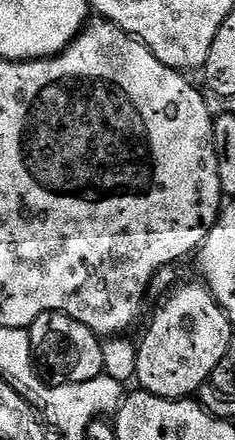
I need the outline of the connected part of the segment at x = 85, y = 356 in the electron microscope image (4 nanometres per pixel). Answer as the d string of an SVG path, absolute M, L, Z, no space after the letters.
M53 310L47 314L41 314L28 327L28 333L34 365L47 383L55 386L84 384L103 377L103 339L94 334L92 328L80 324L80 320L72 320L72 316Z

